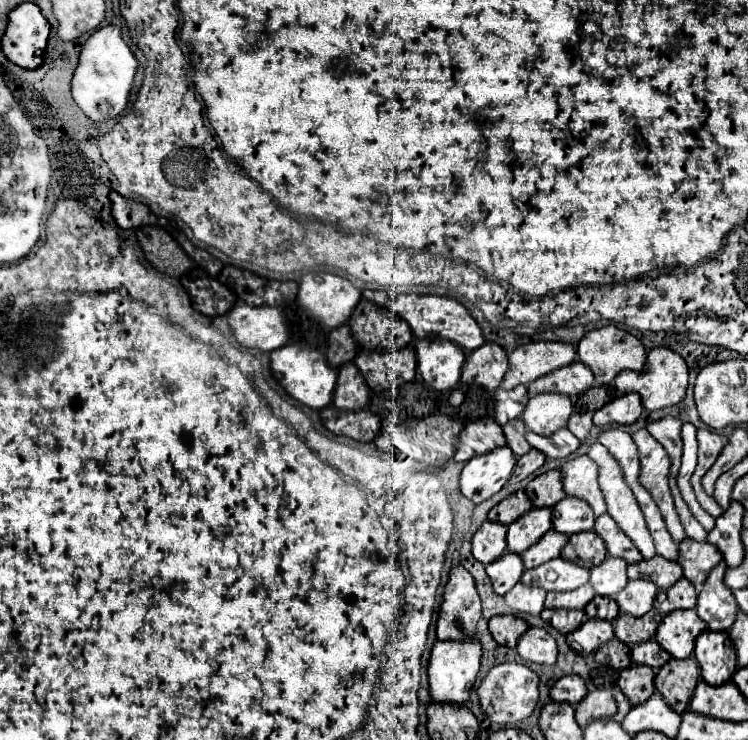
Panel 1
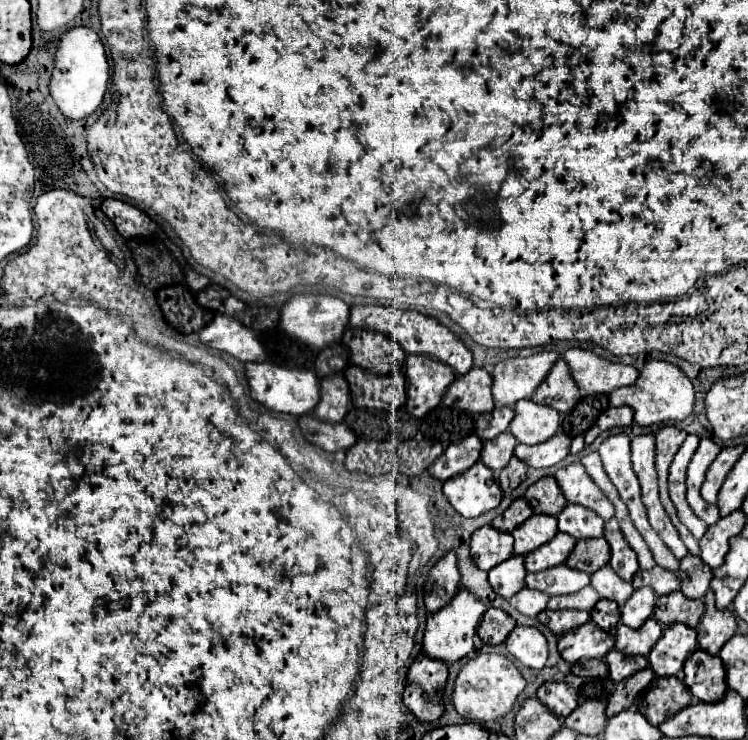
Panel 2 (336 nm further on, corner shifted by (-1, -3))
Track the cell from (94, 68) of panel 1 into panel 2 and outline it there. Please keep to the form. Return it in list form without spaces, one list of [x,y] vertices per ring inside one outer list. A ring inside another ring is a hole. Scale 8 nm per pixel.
[[[73,27],[59,37],[55,67],[49,81],[49,95],[57,103],[59,111],[69,119],[89,117],[103,101],[109,81],[109,63],[99,35],[89,27]]]

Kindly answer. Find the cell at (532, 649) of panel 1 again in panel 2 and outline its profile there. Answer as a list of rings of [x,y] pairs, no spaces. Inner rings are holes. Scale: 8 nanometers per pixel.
[[[515,627],[507,641],[507,651],[525,667],[543,669],[547,661],[547,639],[535,627]]]

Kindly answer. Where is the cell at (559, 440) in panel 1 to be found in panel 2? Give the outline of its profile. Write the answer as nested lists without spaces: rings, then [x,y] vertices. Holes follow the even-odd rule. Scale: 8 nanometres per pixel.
[[[559,431],[555,437],[547,439],[545,443],[517,445],[515,457],[521,459],[523,463],[527,463],[529,467],[535,467],[535,469],[553,467],[569,455],[569,445],[571,445],[571,439],[563,431]]]

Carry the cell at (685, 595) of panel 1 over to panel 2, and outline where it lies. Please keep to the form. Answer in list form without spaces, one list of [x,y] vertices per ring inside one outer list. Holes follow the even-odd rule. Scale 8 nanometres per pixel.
[[[681,591],[657,597],[655,601],[655,609],[653,609],[653,619],[665,625],[673,625],[673,623],[683,623],[687,627],[697,627],[701,615],[705,611],[703,601],[691,601],[685,599],[685,595]]]

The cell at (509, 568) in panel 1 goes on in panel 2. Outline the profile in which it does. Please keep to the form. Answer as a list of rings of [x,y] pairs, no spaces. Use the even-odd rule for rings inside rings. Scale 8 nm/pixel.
[[[513,555],[507,561],[499,563],[489,571],[489,583],[505,599],[511,599],[517,591],[525,587],[525,567],[523,567],[523,557]]]

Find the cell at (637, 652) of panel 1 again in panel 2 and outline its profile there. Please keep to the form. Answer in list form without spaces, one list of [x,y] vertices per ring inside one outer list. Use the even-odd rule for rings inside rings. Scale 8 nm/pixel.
[[[611,649],[605,655],[605,663],[609,667],[609,675],[613,681],[623,681],[629,675],[633,675],[635,671],[641,671],[649,665],[647,657],[631,657],[631,655],[623,655],[615,649]]]

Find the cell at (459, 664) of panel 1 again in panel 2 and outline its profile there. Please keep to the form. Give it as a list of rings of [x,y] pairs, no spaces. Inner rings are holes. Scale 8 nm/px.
[[[459,587],[455,593],[455,599],[447,603],[447,607],[427,615],[427,627],[425,627],[425,639],[423,639],[423,651],[431,659],[439,659],[445,663],[455,663],[461,657],[465,657],[473,649],[473,637],[477,633],[479,621],[485,613],[485,605],[465,587]]]

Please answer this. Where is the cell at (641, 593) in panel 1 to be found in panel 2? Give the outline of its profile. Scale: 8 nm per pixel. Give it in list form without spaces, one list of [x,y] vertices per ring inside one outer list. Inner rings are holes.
[[[651,587],[637,589],[621,609],[621,623],[639,629],[653,615],[653,605],[655,605],[655,591],[651,591]]]

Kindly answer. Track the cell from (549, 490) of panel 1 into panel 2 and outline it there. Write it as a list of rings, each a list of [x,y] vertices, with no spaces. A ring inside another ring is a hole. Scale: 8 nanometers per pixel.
[[[543,477],[537,483],[533,483],[527,489],[525,499],[535,513],[545,513],[545,515],[559,515],[567,505],[567,499],[563,497],[561,487],[553,477]]]

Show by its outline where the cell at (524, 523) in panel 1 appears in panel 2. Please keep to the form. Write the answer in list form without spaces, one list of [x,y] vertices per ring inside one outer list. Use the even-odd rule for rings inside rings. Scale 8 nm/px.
[[[531,515],[511,535],[515,537],[515,555],[527,555],[545,545],[557,533],[557,519],[551,515]]]

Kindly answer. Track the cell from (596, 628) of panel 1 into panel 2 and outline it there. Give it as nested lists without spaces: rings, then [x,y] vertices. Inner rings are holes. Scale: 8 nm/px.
[[[585,623],[583,627],[569,631],[559,637],[559,653],[565,661],[577,663],[585,659],[603,659],[613,649],[613,633],[603,631],[595,623]]]

